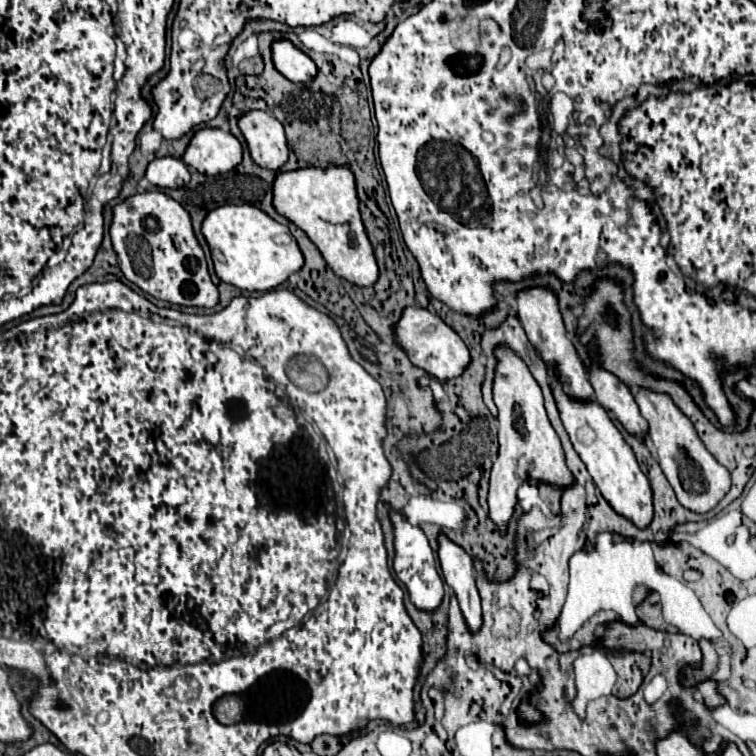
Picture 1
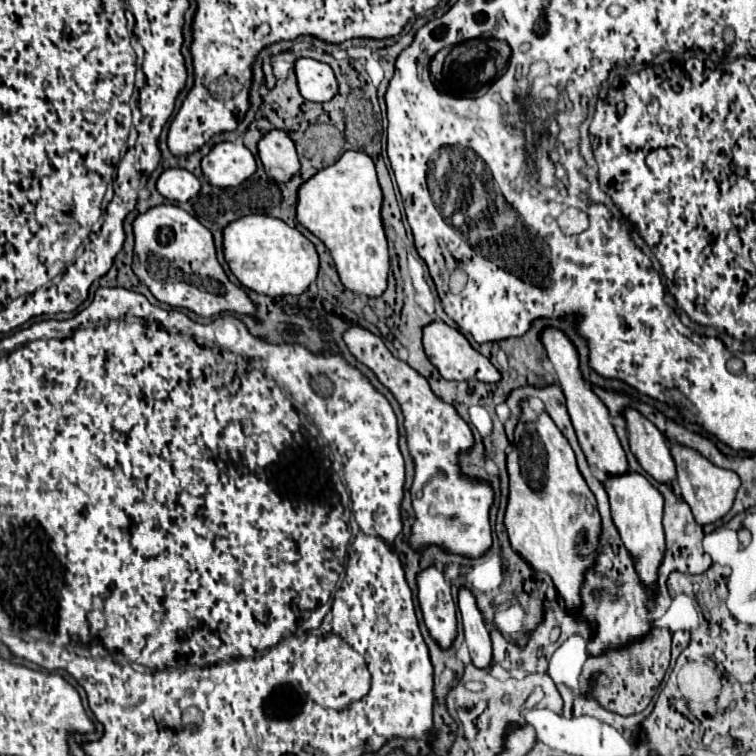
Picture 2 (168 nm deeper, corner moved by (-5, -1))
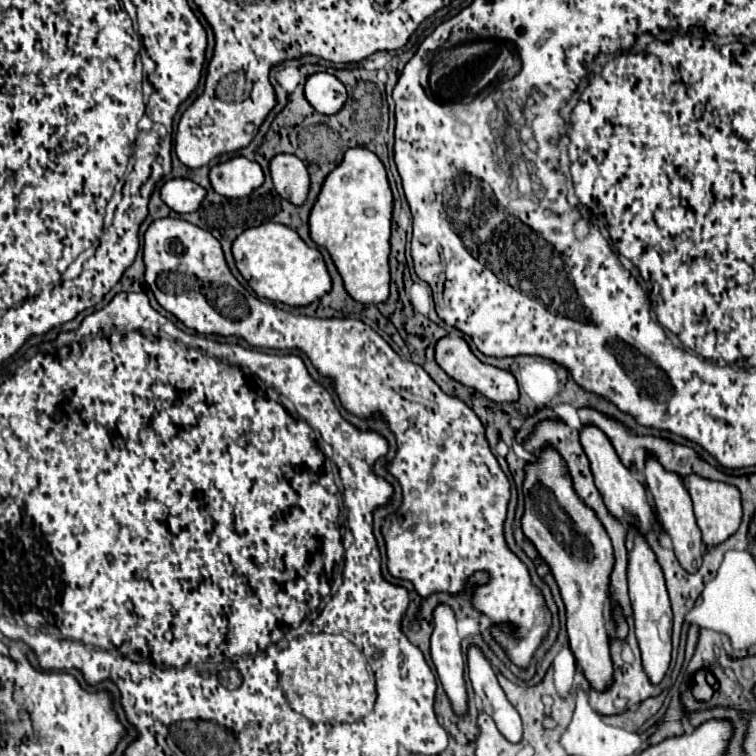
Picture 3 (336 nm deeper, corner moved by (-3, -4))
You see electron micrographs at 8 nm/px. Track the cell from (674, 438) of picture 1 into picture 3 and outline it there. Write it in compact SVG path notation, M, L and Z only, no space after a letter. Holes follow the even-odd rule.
M696 474L688 476L684 484L694 502L696 522L698 522L698 528L702 530L702 540L706 546L718 546L738 532L738 526L742 522L742 504L740 504L740 492L736 486L714 482L714 480L704 480Z

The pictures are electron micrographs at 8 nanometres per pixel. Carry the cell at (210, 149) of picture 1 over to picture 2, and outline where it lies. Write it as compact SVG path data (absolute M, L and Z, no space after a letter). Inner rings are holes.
M222 141L202 159L202 173L212 185L218 187L236 187L254 171L254 155L242 143Z

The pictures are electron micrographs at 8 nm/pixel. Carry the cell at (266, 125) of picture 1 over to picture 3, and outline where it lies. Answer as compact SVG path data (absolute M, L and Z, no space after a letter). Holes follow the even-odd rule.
M280 154L270 162L270 174L274 180L276 192L292 202L294 206L302 206L310 192L310 174L302 160L292 154Z

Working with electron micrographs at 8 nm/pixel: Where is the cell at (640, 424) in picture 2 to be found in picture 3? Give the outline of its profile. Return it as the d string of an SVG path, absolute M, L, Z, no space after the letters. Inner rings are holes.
M652 456L646 460L644 474L646 474L648 488L650 488L650 492L656 500L658 520L660 520L662 528L666 530L666 534L672 538L674 554L676 554L680 566L690 574L696 572L702 564L702 536L700 536L700 528L696 526L696 518L694 518L694 512L692 512L692 500L690 500L690 494L688 494L684 482L674 472L664 470Z

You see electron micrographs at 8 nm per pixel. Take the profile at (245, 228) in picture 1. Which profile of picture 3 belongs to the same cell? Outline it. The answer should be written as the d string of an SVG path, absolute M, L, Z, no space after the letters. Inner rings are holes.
M262 224L244 230L232 244L234 260L242 276L258 296L284 302L288 306L308 306L332 290L332 278L326 270L322 254L310 248L296 230L284 224Z

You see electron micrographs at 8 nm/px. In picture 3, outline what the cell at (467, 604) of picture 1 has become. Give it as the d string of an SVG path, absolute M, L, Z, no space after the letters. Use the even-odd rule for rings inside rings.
M470 648L468 652L468 668L470 668L470 682L476 696L482 700L482 708L492 720L496 722L502 736L510 742L522 740L522 720L516 708L504 696L496 672L492 670L490 662L482 656L478 648Z

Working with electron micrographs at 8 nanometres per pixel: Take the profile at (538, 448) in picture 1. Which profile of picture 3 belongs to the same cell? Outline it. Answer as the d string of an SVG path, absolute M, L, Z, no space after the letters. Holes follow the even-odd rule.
M552 448L536 452L536 462L526 466L524 496L526 510L522 516L522 530L536 546L542 560L550 566L558 582L566 604L570 650L590 686L598 692L606 692L614 680L610 642L604 624L604 608L610 592L608 582L614 568L614 550L608 534L592 508L576 496L572 480L568 472L564 472L564 464L560 464L560 456L556 456Z

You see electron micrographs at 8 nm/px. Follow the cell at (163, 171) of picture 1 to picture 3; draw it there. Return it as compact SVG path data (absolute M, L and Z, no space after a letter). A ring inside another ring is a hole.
M184 178L168 180L162 188L162 200L168 204L168 208L172 208L178 214L196 212L204 196L206 196L206 190L202 186Z

